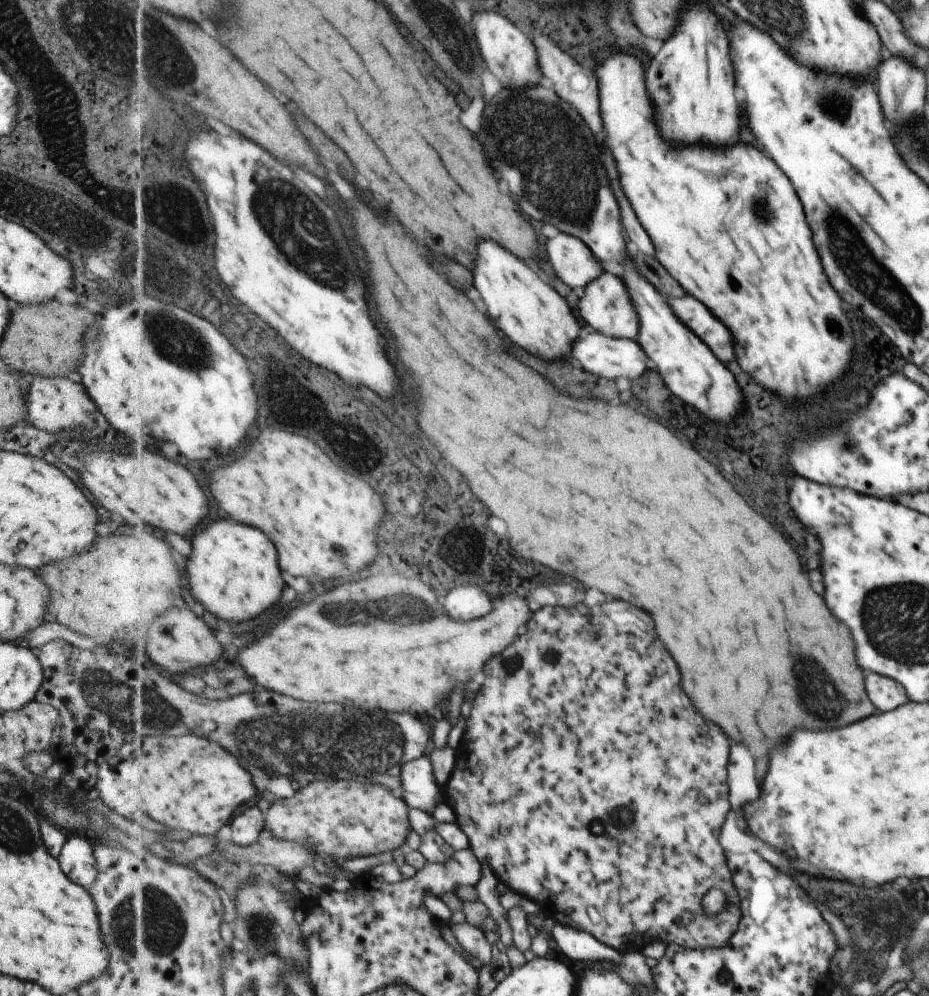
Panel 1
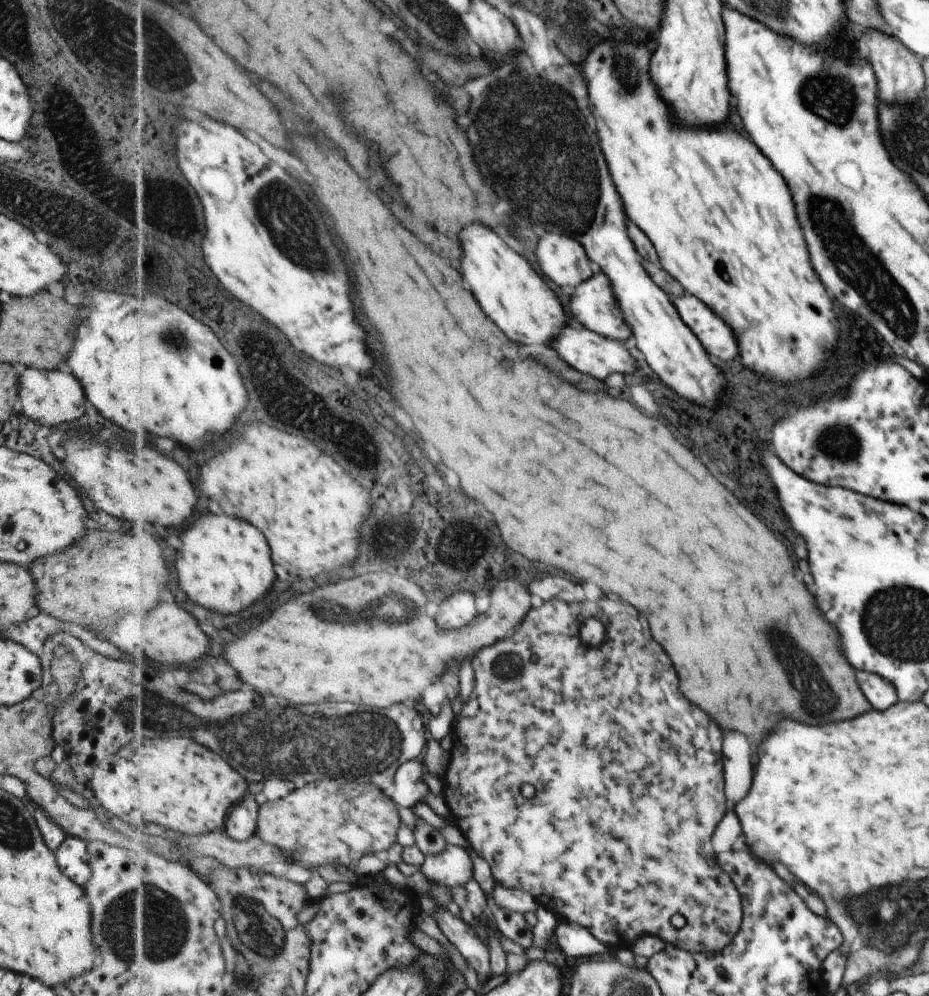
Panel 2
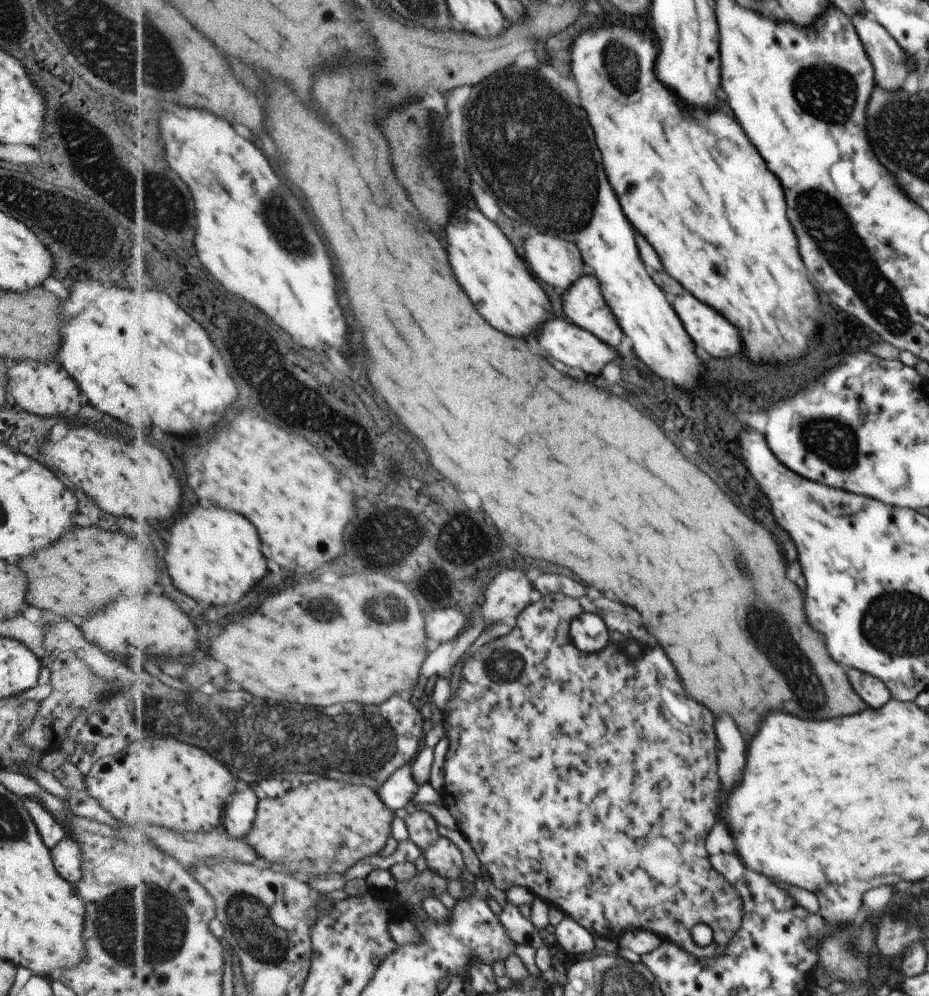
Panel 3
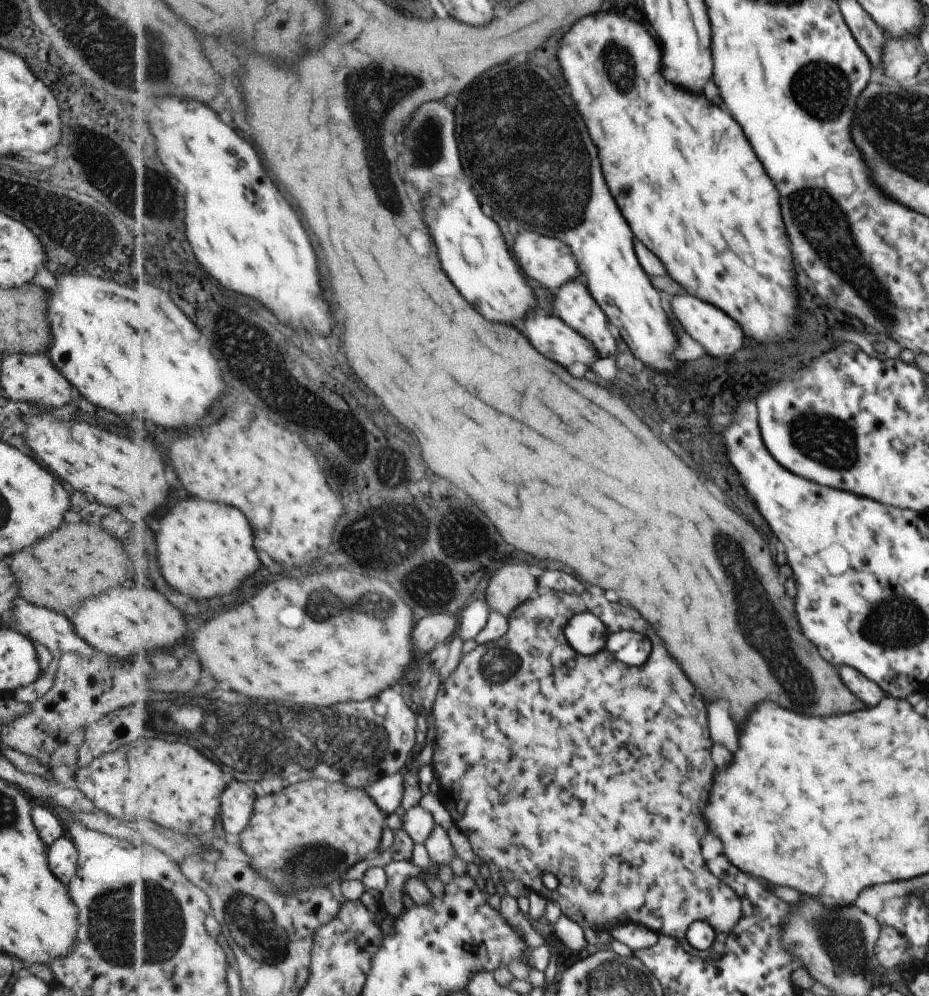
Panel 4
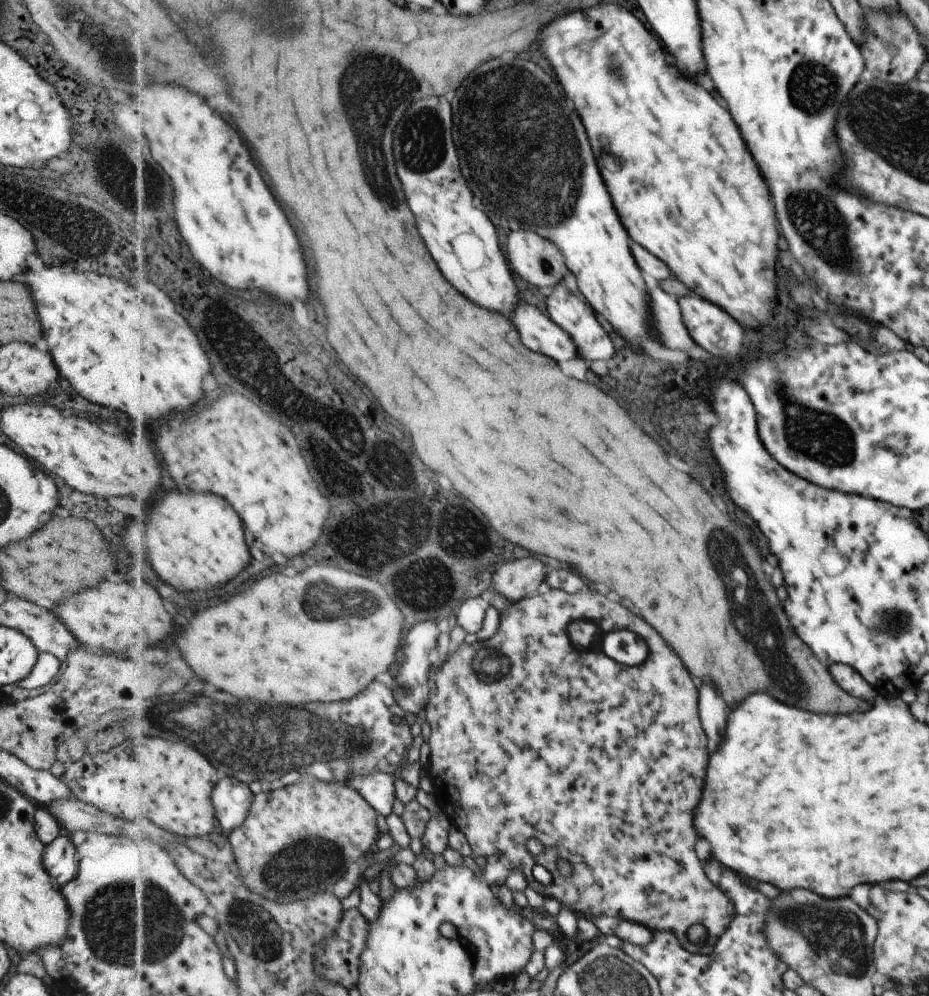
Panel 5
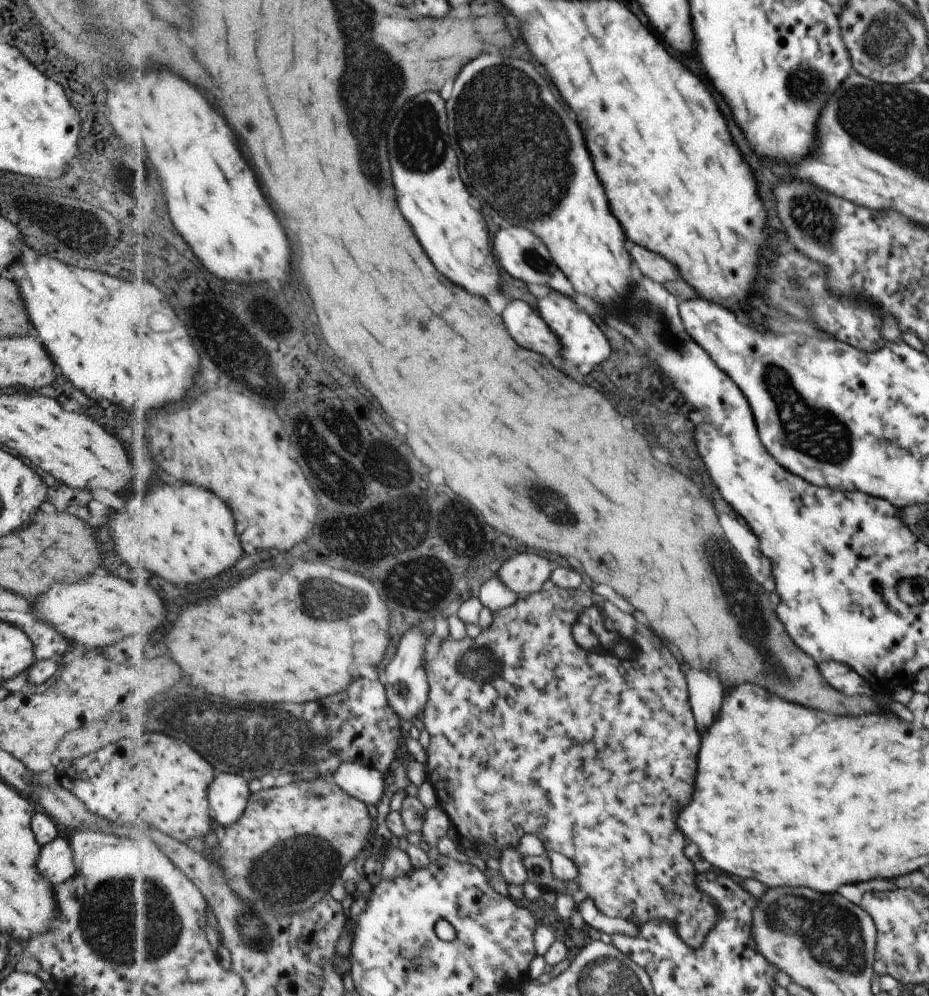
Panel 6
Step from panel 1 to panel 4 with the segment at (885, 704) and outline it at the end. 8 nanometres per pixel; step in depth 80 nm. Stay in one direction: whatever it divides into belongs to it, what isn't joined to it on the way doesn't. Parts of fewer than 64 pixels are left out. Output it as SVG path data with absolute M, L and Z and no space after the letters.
M841 665L837 669L843 684L866 706L875 706L885 697L881 688L872 680L865 678L865 675L858 670L845 665Z

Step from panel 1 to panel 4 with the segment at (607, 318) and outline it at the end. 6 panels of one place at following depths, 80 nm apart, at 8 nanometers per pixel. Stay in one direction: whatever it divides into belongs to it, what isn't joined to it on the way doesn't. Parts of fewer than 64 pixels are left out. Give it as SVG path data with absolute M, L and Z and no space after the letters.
M581 280L565 283L553 307L557 308L567 325L586 336L598 348L601 356L613 356L617 354L617 340L607 326L607 314L597 304L598 300L591 296L587 286Z

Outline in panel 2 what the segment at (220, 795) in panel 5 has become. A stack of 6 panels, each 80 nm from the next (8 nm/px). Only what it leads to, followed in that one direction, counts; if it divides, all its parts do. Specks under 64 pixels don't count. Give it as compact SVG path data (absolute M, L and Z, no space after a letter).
M247 796L237 804L237 808L231 809L225 830L229 836L238 841L249 840L256 834L259 820L260 806L253 796Z

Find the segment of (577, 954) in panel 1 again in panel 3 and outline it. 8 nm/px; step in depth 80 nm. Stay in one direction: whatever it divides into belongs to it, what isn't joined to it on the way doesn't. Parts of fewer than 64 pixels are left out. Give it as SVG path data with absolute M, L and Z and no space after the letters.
M564 916L563 920L555 927L556 940L569 954L587 954L595 950L595 938L583 925L575 919Z

